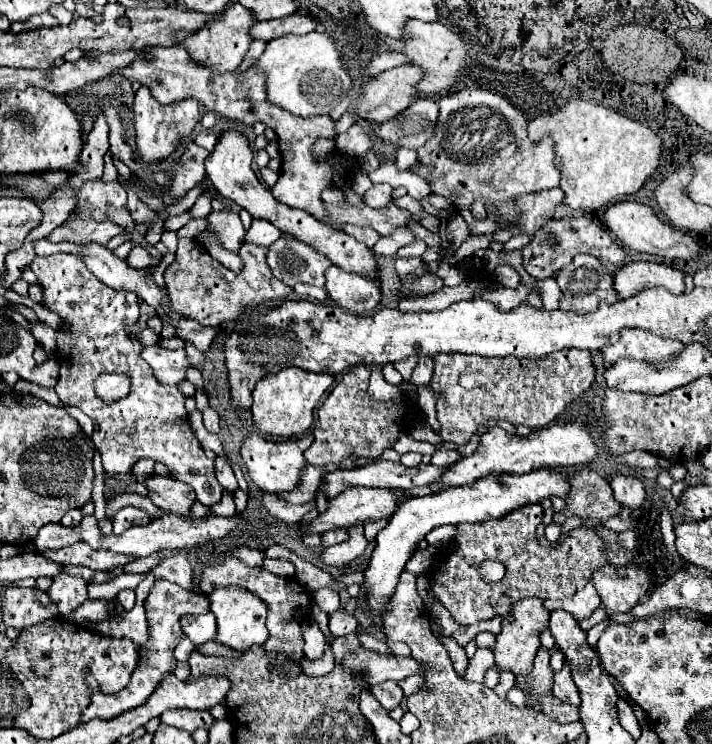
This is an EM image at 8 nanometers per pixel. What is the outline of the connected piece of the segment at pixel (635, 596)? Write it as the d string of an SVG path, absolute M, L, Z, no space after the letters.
M634 563L616 569L614 565L606 565L594 571L592 583L602 599L602 605L612 613L630 611L642 601L642 597L646 597L652 587L650 575Z

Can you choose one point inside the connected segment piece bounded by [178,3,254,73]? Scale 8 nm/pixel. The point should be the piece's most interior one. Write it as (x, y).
(220, 45)

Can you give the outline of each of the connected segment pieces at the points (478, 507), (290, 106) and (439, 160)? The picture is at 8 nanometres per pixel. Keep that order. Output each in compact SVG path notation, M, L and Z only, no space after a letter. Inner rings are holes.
M538 469L526 475L492 473L486 479L478 479L478 483L470 487L456 487L450 491L440 491L434 495L414 497L402 501L402 505L396 507L394 515L390 517L388 525L378 533L376 537L376 549L372 553L370 565L364 571L366 573L366 587L368 591L368 609L374 613L382 613L382 607L386 607L386 599L394 593L394 587L398 583L400 573L404 571L404 565L418 549L420 541L436 527L442 525L458 525L458 523L482 523L490 519L500 519L506 513L520 509L530 503L540 503L546 497L566 497L566 479L550 469Z
M320 31L300 37L284 35L282 39L270 41L252 67L266 75L268 103L300 117L330 113L352 89L352 79L344 69L342 53L336 49L336 41Z
M460 89L448 95L438 97L440 115L434 127L434 135L418 149L418 161L424 165L434 165L434 169L428 175L428 183L432 187L434 195L442 195L450 201L452 209L472 209L472 203L476 199L484 199L484 207L496 207L500 223L510 223L512 219L520 217L520 209L514 207L514 199L528 193L546 191L552 187L558 187L558 169L552 163L552 149L554 143L550 139L542 139L542 143L530 143L526 135L528 121L526 117L514 109L502 95L490 93L484 89Z

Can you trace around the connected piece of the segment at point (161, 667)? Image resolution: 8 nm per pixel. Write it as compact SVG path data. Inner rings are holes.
M160 581L158 585L158 595L148 595L144 601L146 607L146 617L148 617L148 641L144 645L138 647L138 653L144 657L140 661L140 665L134 669L130 683L126 685L126 689L106 695L100 691L100 685L96 683L94 677L88 677L88 689L90 689L90 704L84 709L84 717L82 723L98 717L98 719L114 719L114 715L120 715L122 711L130 711L138 705L142 705L152 693L154 689L164 681L164 677L172 675L176 669L176 659L174 659L174 649L182 639L182 629L180 629L180 619L182 615L202 615L210 611L210 599L204 593L192 593L182 589L182 595L178 597L178 585L170 583L170 581Z

